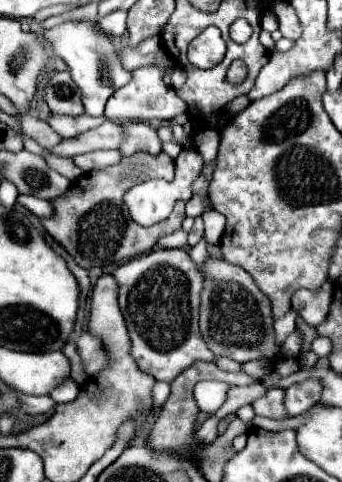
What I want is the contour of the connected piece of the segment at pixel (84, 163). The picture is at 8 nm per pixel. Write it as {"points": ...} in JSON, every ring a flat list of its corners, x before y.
{"points":[[91,151,91,153,85,153,85,155,77,155,73,161,79,169,93,171,93,169,117,165,121,159,123,159,121,151]]}

